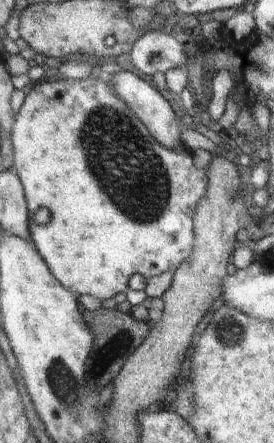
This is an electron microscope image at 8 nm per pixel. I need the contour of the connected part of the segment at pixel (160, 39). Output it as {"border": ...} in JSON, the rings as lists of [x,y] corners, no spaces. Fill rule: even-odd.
{"border":[[[154,29],[141,34],[130,54],[135,68],[145,76],[165,74],[169,69],[185,65],[189,56],[173,35]]]}

